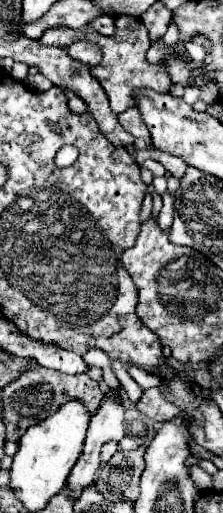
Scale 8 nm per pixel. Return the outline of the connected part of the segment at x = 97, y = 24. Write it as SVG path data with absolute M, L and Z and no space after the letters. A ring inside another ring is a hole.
M100 16L96 20L90 22L92 28L96 28L102 36L114 36L116 34L116 26L114 26L114 18L110 16Z

